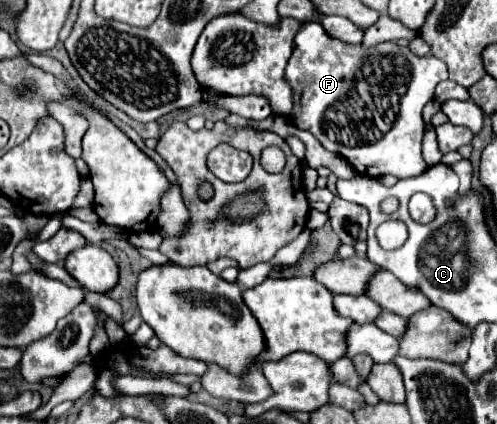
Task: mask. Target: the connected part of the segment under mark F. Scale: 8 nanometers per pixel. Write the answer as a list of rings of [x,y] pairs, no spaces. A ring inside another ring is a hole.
[[[305,21],[295,35],[295,51],[285,69],[285,81],[293,91],[293,111],[289,119],[299,129],[311,131],[325,149],[351,161],[355,171],[363,175],[395,175],[399,179],[415,177],[427,169],[421,155],[421,137],[425,131],[423,107],[433,99],[433,89],[443,79],[447,79],[447,67],[431,55],[415,57],[407,47],[397,47],[395,43],[381,43],[375,47],[345,45],[327,37],[319,21]],[[387,109],[395,115],[389,115]]]

